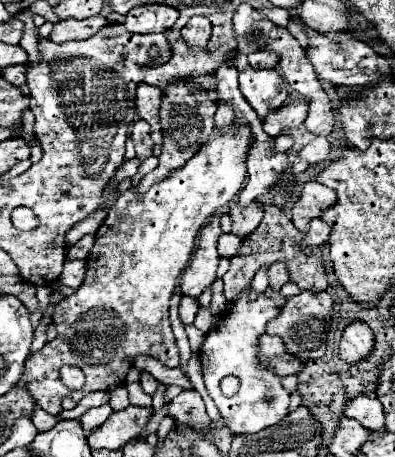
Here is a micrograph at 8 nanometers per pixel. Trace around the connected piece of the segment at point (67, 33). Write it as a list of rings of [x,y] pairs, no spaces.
[[[93,16],[87,20],[75,20],[75,18],[67,18],[67,20],[59,20],[53,26],[53,32],[49,34],[49,38],[53,42],[67,42],[67,40],[83,40],[91,34],[95,34],[101,26],[105,26],[107,20],[103,16]]]

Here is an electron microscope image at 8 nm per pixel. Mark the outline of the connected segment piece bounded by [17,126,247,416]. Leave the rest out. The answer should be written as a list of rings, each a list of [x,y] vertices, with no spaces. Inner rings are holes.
[[[235,126],[223,134],[215,130],[211,140],[185,166],[153,184],[141,198],[127,190],[115,200],[85,260],[89,270],[83,284],[53,310],[57,338],[27,358],[17,382],[19,388],[31,392],[45,412],[59,414],[59,404],[65,396],[79,402],[89,392],[111,392],[123,386],[139,354],[153,356],[169,368],[179,364],[179,350],[169,322],[169,302],[177,276],[193,254],[201,226],[219,208],[227,206],[245,182],[243,148],[247,148],[247,132],[235,136]],[[63,364],[83,370],[85,386],[81,390],[63,386],[59,376]]]

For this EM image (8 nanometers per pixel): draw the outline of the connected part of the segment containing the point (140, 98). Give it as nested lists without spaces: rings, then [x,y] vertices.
[[[141,82],[137,86],[137,98],[135,98],[135,106],[139,116],[151,126],[157,128],[159,126],[159,96],[161,96],[161,88],[149,86],[145,82]]]

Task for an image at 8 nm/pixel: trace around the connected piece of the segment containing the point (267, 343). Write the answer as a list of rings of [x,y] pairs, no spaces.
[[[263,334],[259,336],[259,360],[273,370],[277,376],[287,376],[287,374],[297,374],[301,368],[299,358],[289,356],[289,352],[285,352],[283,342],[277,336],[269,336]]]

